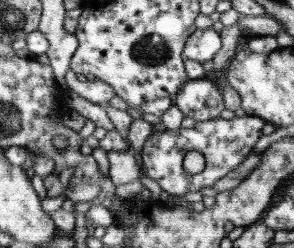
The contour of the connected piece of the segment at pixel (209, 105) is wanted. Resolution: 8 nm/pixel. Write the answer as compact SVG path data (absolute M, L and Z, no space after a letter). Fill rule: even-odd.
M187 80L178 95L174 96L174 105L182 110L185 117L198 122L219 117L225 109L222 93L208 80Z

